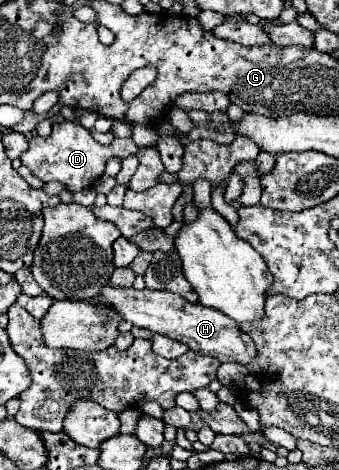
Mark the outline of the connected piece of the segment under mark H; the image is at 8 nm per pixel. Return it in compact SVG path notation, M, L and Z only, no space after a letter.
M108 283L106 289L102 289L102 293L98 295L98 301L112 305L122 315L122 319L132 321L138 327L146 327L154 333L168 335L176 341L182 341L192 351L196 351L200 355L210 355L210 357L218 359L220 363L250 365L258 357L256 343L252 341L250 335L240 331L240 325L234 323L234 319L226 317L218 309L206 309L200 303L190 303L190 301L178 297L176 293L150 291L150 289L136 291L132 287L130 289L114 289Z

